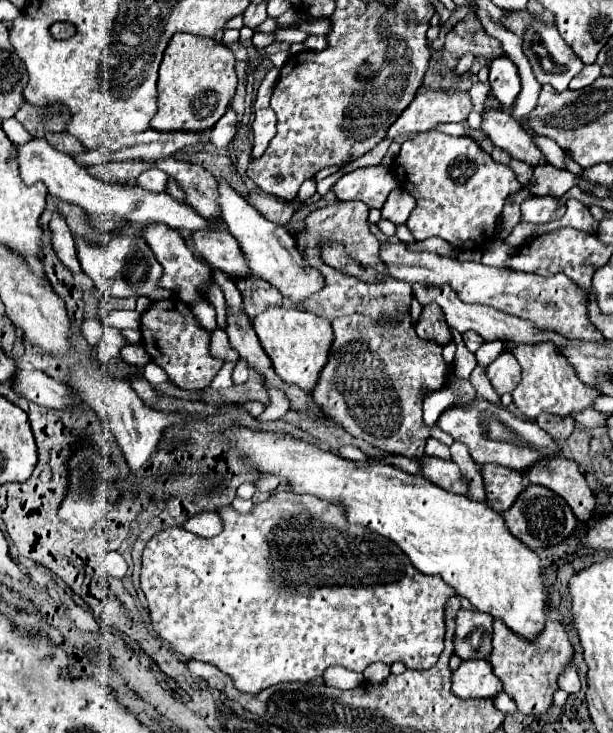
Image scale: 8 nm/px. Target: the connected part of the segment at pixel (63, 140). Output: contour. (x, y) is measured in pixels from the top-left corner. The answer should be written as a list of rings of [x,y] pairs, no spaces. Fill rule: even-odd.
[[[55,133],[55,135],[47,135],[45,137],[57,151],[67,153],[67,155],[79,155],[85,147],[83,143],[79,143],[79,139],[75,139],[73,135],[67,133]]]

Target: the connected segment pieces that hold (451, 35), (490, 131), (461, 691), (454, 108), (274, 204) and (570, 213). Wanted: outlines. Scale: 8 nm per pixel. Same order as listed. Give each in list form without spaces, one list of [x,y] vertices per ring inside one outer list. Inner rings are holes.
[[[469,13],[447,33],[445,49],[455,59],[461,59],[465,53],[473,53],[475,57],[485,57],[487,61],[505,55],[501,43],[483,31],[483,25],[475,13]]]
[[[503,109],[499,111],[485,111],[481,115],[481,129],[493,141],[495,147],[505,149],[515,159],[525,161],[533,167],[543,165],[543,153],[531,143],[529,135],[517,125],[517,121]]]
[[[463,661],[453,671],[453,693],[461,699],[495,697],[503,691],[503,683],[491,671],[489,661]]]
[[[425,91],[417,93],[415,99],[409,103],[407,111],[399,115],[399,119],[387,129],[389,139],[397,139],[397,135],[421,133],[433,129],[437,123],[449,121],[463,121],[471,111],[471,97],[469,93],[437,93]]]
[[[249,193],[249,195],[245,195],[245,197],[247,197],[247,201],[249,201],[253,207],[257,207],[263,215],[267,215],[269,221],[273,221],[273,223],[277,223],[277,225],[281,225],[281,227],[285,227],[285,223],[291,219],[291,215],[293,215],[293,211],[295,211],[289,203],[277,201],[277,199],[273,199],[273,197],[269,197],[269,195]]]
[[[575,199],[567,201],[567,213],[565,213],[563,219],[559,221],[559,225],[561,225],[561,227],[575,227],[575,229],[579,229],[579,231],[597,233],[597,221],[591,217],[589,209],[587,209],[583,203],[575,201]]]

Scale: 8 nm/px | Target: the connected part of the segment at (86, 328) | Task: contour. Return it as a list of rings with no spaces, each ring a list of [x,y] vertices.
[[[85,319],[83,321],[83,335],[87,337],[87,341],[91,345],[99,343],[103,331],[105,331],[105,327],[103,327],[103,323],[99,323],[99,319]]]

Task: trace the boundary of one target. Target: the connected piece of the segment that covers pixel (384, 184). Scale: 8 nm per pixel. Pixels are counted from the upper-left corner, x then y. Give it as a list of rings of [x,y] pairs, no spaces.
[[[375,165],[375,167],[361,167],[351,173],[345,173],[335,183],[335,195],[341,201],[359,199],[369,207],[381,209],[389,191],[397,187],[397,175],[393,169]]]

